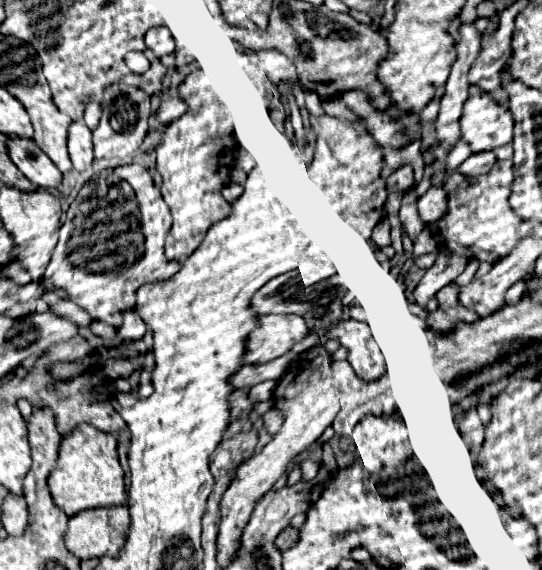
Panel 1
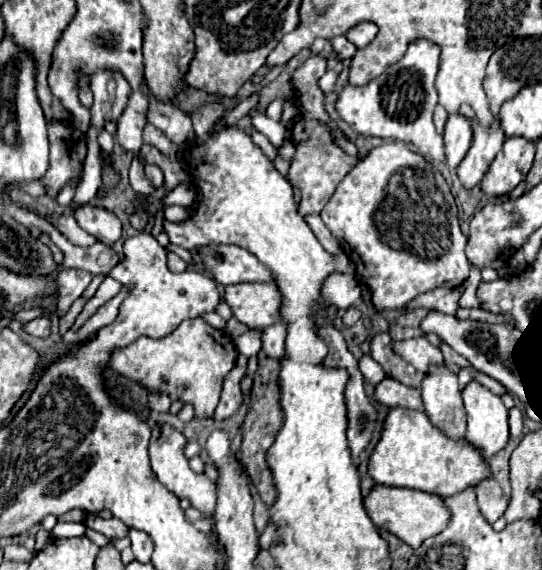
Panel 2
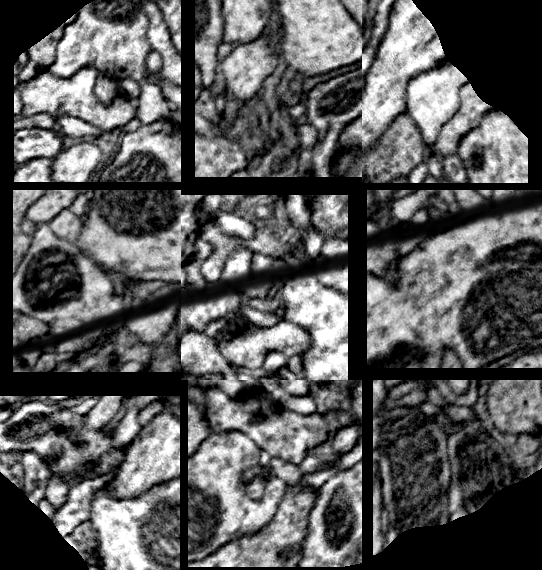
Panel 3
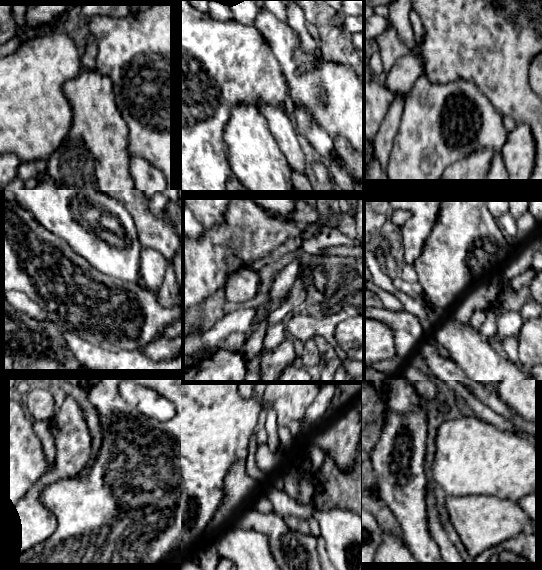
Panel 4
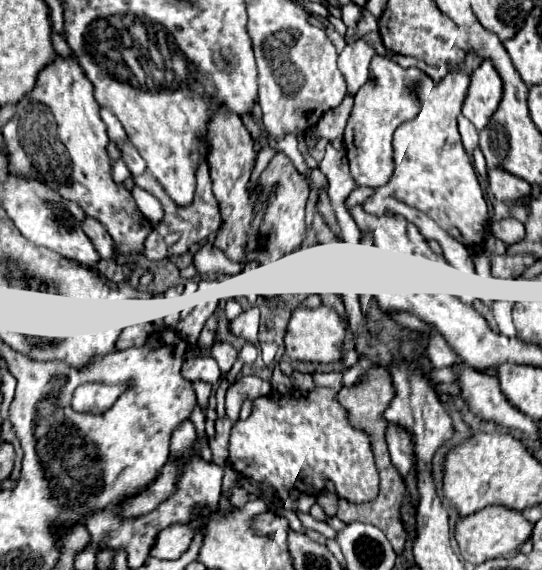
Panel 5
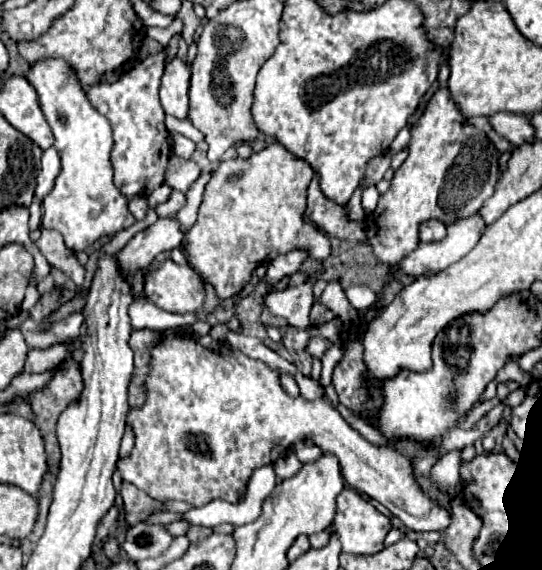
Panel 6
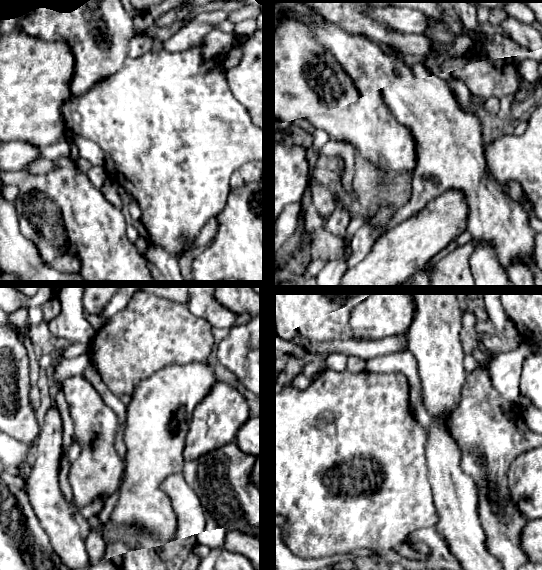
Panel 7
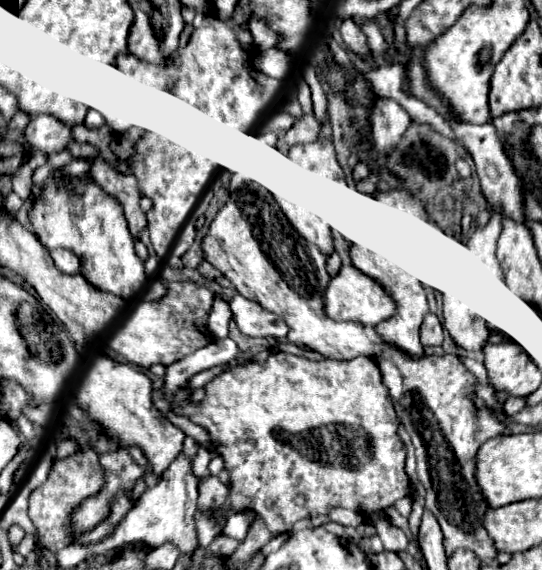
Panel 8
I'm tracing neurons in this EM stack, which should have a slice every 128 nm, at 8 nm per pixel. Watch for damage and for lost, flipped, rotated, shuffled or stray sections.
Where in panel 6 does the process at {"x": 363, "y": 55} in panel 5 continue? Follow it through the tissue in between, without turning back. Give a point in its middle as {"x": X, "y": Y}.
{"x": 172, "y": 90}

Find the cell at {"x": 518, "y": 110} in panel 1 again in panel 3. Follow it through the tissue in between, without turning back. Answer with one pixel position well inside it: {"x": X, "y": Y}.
{"x": 351, "y": 559}

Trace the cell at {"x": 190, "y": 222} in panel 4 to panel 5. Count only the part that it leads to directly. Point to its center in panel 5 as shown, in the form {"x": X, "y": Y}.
{"x": 149, "y": 205}

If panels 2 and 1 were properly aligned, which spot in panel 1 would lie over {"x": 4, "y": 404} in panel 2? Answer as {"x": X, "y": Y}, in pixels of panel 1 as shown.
{"x": 522, "y": 482}

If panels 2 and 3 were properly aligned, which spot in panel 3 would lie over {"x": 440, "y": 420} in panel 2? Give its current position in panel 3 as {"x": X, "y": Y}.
{"x": 285, "y": 37}

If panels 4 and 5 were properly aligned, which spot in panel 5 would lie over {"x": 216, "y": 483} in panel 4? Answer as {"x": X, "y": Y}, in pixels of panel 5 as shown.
{"x": 159, "y": 468}

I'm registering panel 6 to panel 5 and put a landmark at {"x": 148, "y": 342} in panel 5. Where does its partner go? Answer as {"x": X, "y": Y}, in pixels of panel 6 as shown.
{"x": 371, "y": 316}

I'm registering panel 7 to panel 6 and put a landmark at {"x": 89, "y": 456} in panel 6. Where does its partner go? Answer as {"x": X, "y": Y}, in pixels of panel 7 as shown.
{"x": 456, "y": 489}

